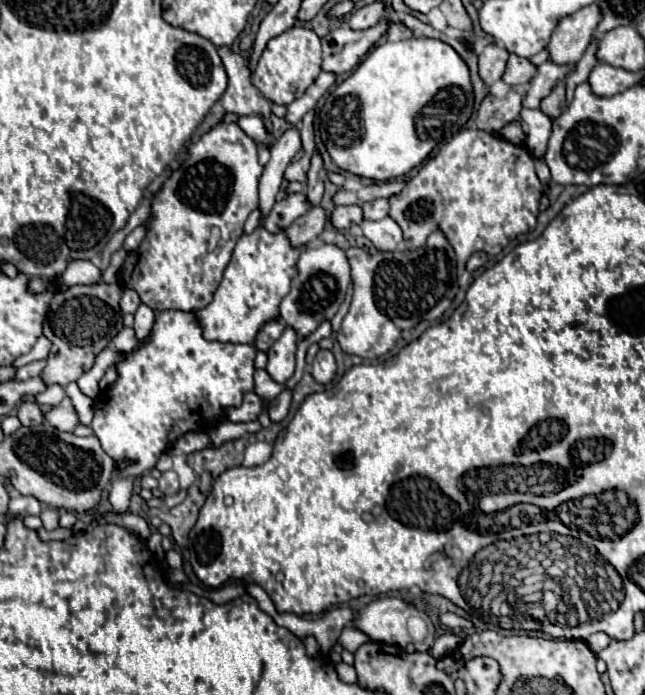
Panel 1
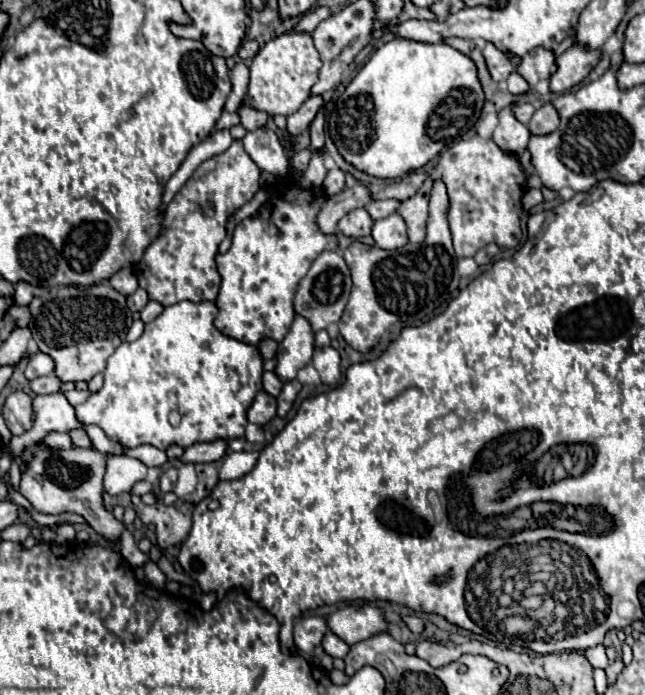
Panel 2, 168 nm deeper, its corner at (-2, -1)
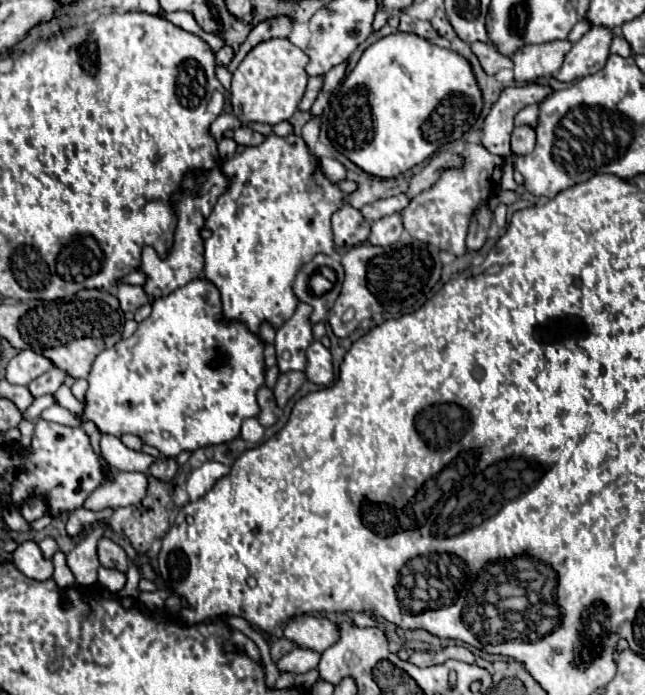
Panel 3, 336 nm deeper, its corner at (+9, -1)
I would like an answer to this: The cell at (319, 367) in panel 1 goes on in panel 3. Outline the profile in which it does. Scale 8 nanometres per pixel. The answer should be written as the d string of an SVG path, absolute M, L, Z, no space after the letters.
M315 340L307 348L307 368L305 368L307 380L317 385L328 386L333 382L333 364L331 353L319 340Z

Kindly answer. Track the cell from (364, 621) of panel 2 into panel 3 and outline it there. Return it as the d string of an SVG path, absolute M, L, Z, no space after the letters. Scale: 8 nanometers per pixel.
M305 616L285 626L285 636L297 646L325 652L339 640L339 626L325 616Z

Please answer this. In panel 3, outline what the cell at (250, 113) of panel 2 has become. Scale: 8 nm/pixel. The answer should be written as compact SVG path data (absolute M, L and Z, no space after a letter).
M241 126L241 128L235 128L235 142L237 144L243 144L243 146L257 146L265 140L263 134L257 134L255 130L251 130L249 126Z

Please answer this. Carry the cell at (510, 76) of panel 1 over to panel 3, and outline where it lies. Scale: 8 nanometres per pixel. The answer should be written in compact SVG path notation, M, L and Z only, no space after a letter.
M557 40L557 42L547 42L539 46L523 46L517 50L511 60L515 64L515 80L519 84L527 82L537 82L541 78L553 76L559 68L561 62L569 50L571 42L567 40Z

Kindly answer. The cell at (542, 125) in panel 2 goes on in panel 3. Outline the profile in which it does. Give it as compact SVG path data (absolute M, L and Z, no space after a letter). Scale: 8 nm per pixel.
M517 126L513 130L513 136L511 136L511 150L513 154L529 154L533 148L535 148L535 128L531 126Z

